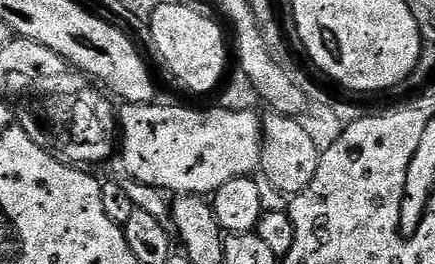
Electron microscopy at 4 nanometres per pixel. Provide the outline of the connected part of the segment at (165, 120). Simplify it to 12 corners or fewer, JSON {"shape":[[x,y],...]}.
{"shape":[[117,111],[126,178],[214,196],[260,170],[250,111]]}

